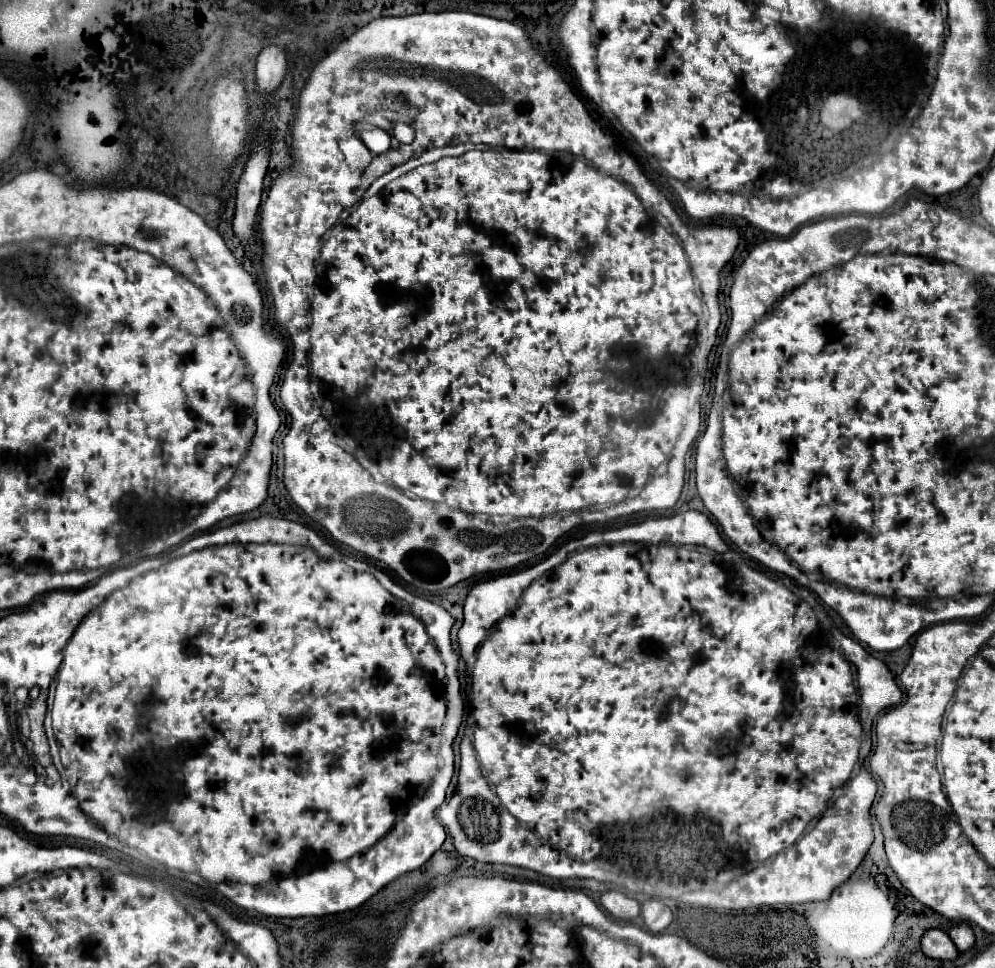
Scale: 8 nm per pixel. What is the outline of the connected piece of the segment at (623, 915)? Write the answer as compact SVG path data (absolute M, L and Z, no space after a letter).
M606 891L602 893L602 899L600 903L606 907L606 911L610 915L614 915L616 919L624 919L624 921L630 921L634 917L638 917L640 913L640 903L620 891Z

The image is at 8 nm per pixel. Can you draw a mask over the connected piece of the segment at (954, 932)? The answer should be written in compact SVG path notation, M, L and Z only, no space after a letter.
M958 925L950 929L950 939L958 947L958 951L968 951L974 945L974 933L968 925Z

